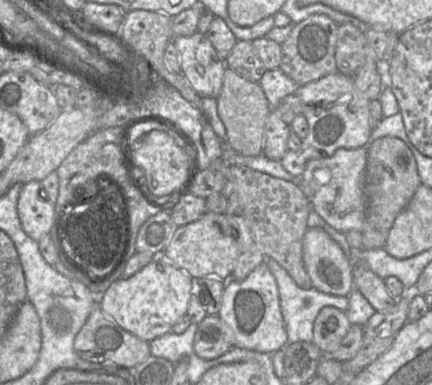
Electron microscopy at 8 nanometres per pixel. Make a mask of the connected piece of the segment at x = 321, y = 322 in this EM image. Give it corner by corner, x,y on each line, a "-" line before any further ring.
325,306
314,321
313,343
323,354
330,354
339,347
350,326
346,312
333,306

